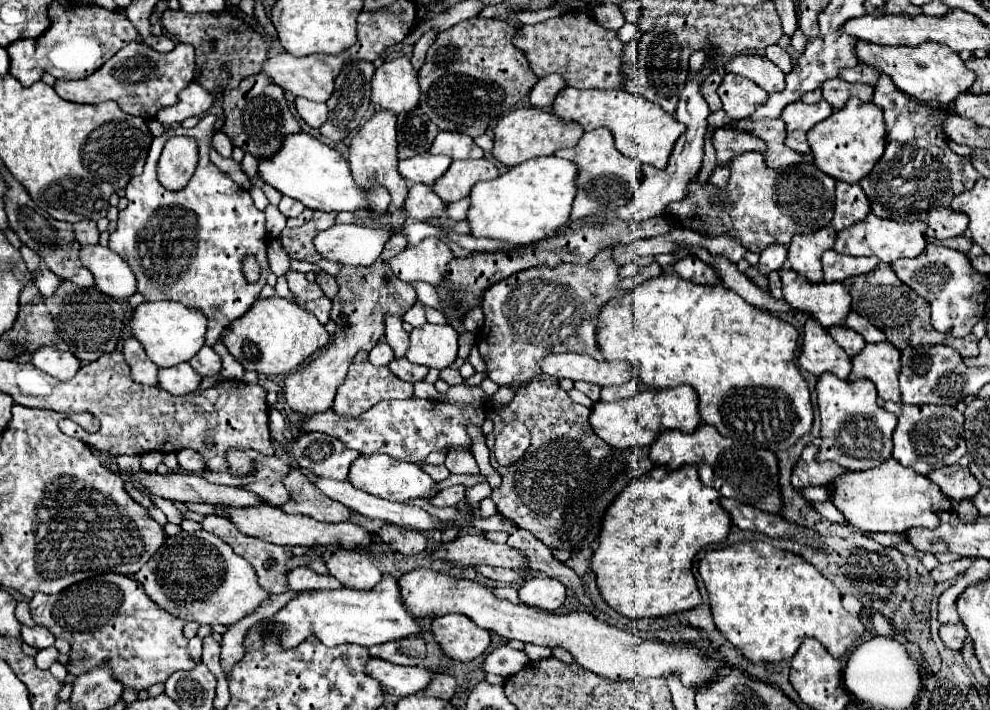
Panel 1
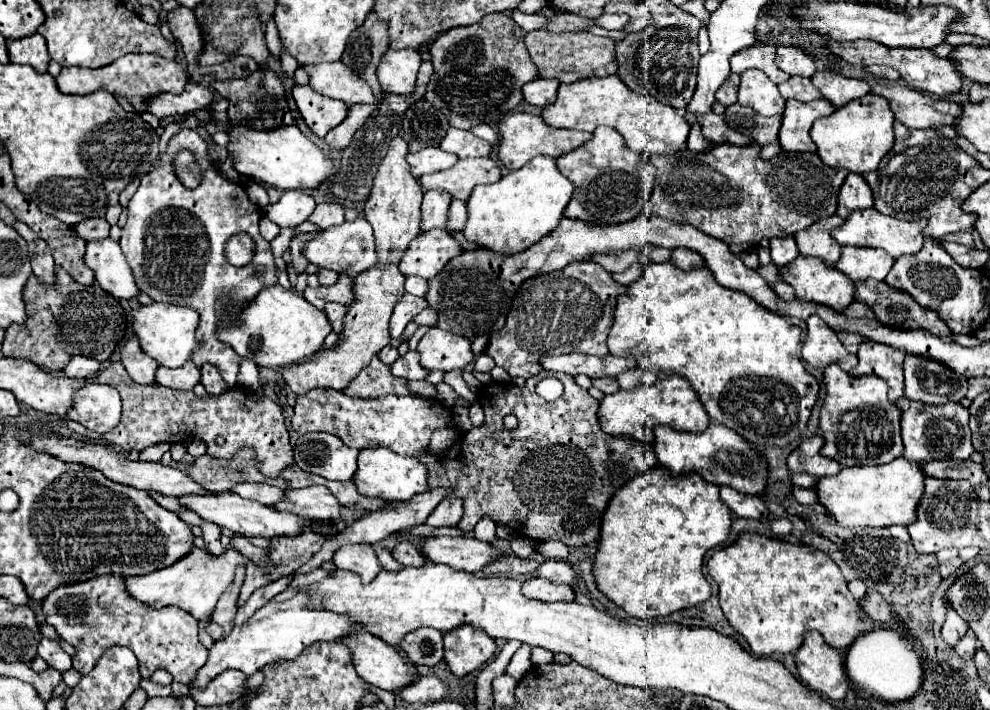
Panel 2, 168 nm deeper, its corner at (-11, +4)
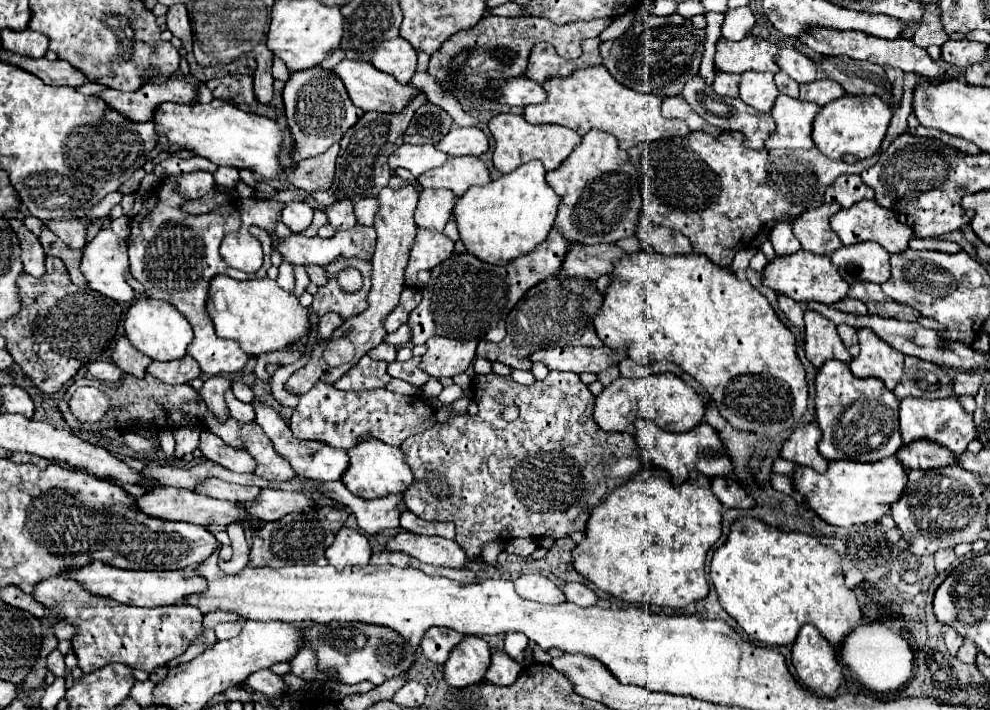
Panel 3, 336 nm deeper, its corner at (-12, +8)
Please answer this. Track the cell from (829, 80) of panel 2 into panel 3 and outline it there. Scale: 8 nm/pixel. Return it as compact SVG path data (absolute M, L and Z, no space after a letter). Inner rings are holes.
M820 79L820 81L800 85L800 99L816 103L816 105L826 105L840 95L844 95L844 89L830 79Z

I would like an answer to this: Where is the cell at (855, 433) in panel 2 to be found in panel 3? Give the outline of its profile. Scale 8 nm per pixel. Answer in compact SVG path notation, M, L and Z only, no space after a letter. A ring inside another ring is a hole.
M830 359L816 373L816 421L822 429L818 451L824 459L874 463L896 455L902 447L898 427L898 397L880 379L856 379L846 363Z

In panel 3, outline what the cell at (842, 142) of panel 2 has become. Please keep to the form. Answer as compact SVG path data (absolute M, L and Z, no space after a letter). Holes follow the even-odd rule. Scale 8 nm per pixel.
M844 95L826 103L814 119L812 139L814 145L828 159L840 161L844 155L854 155L858 159L872 157L886 137L888 125L892 119L892 109L878 95Z

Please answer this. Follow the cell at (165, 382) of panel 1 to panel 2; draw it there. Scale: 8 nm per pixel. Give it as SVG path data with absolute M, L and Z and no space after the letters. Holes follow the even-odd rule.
M187 361L183 367L177 369L169 369L169 367L159 367L157 369L157 383L171 387L171 389L187 389L191 391L199 379L201 379L201 371L193 361Z

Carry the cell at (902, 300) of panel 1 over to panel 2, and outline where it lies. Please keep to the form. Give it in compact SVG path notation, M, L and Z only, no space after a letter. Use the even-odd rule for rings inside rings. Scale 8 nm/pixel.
M863 279L863 281L855 283L855 301L861 301L861 303L869 305L873 309L873 313L877 315L877 319L881 323L887 323L889 327L925 329L925 331L931 331L939 339L947 339L947 343L955 341L953 331L947 329L947 325L941 321L941 317L937 315L937 311L931 311L927 307L919 307L919 303L915 303L915 299L911 299L911 295L907 295L905 291L895 291L893 287L887 287L885 281Z

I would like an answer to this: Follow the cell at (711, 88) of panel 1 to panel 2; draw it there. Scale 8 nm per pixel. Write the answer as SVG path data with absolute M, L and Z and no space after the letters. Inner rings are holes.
M731 73L731 75L725 79L725 83L719 87L719 91L715 93L717 101L719 101L721 105L725 105L725 107L733 105L733 103L737 101L737 87L739 87L739 75Z

